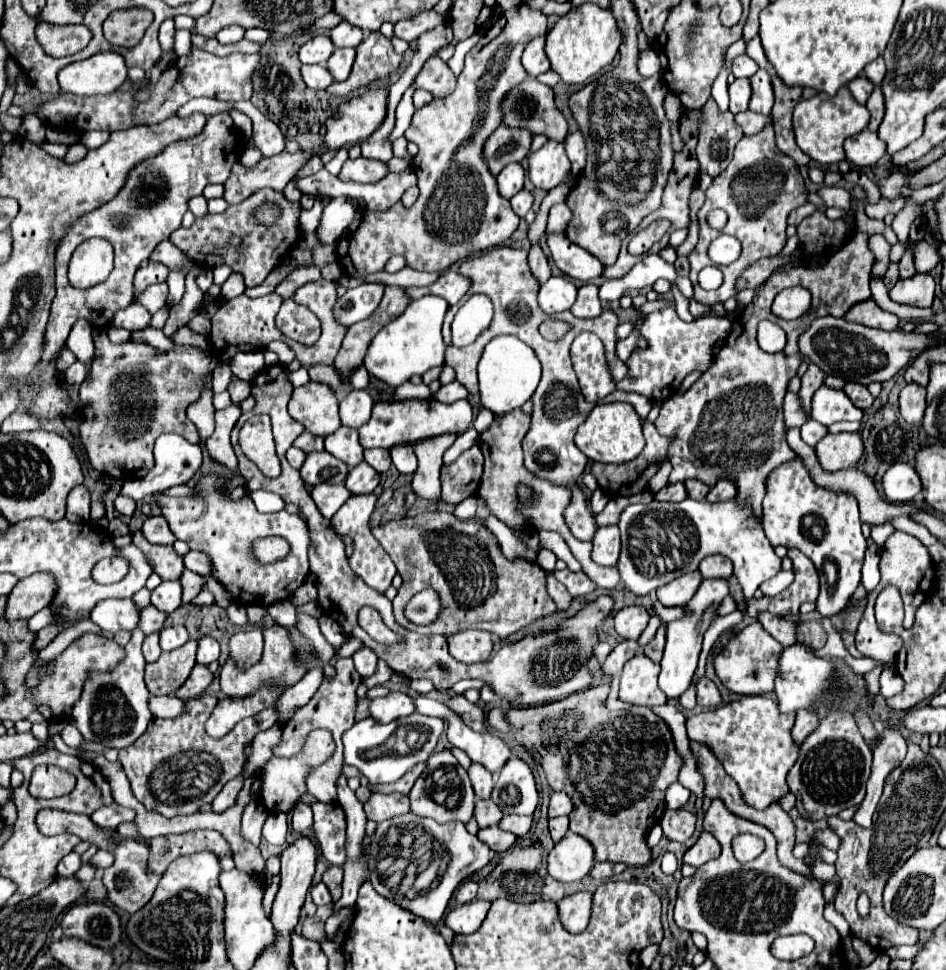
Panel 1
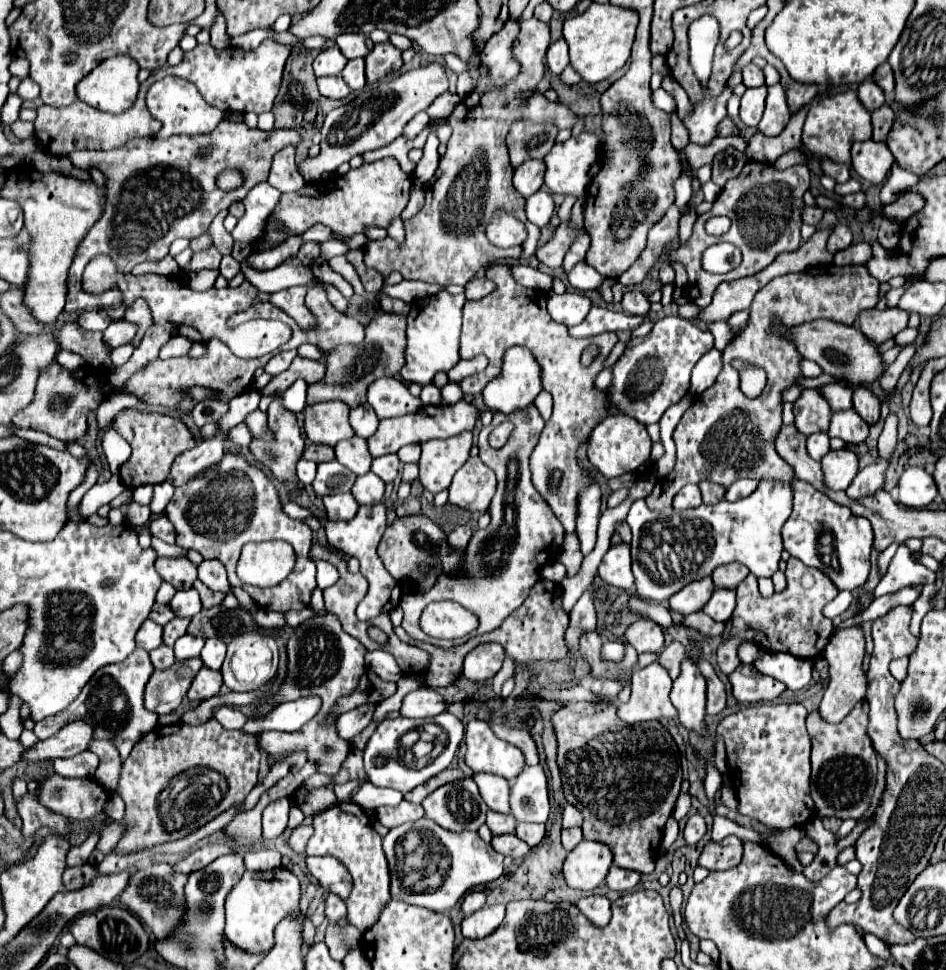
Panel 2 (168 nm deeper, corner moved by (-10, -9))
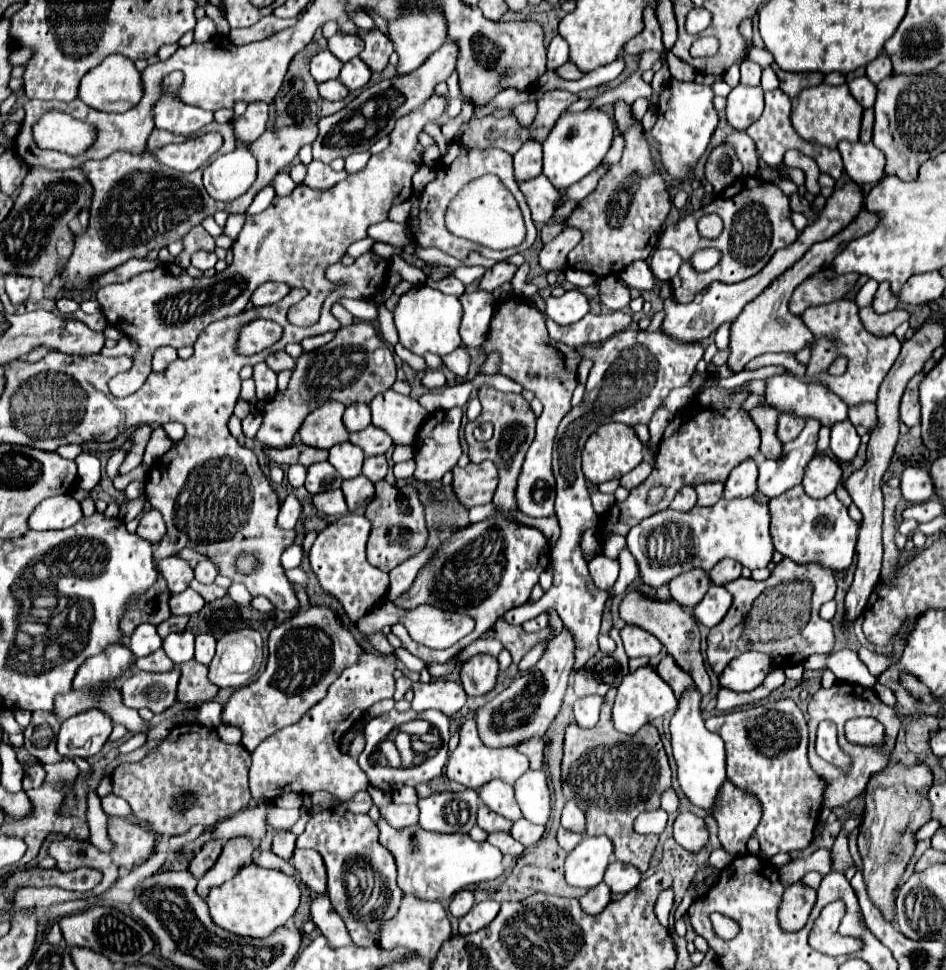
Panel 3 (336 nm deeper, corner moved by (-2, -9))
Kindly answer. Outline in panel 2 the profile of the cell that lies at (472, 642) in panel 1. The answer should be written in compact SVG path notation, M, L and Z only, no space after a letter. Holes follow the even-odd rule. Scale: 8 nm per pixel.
M480 644L464 660L462 674L472 682L486 682L496 676L504 662L504 648L500 644Z

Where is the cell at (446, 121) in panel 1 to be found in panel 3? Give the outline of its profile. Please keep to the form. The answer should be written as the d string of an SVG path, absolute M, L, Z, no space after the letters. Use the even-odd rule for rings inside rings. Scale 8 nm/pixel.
M452 140L452 142L450 142L448 152L440 158L440 162L438 162L438 166L436 166L436 178L434 178L432 182L428 182L426 188L420 192L420 214L418 214L418 218L420 218L418 232L412 234L414 240L416 240L416 244L420 244L422 248L432 248L432 246L434 246L434 248L438 248L438 250L442 250L442 252L458 258L458 260L466 260L470 252L478 252L478 254L482 254L484 258L506 260L506 258L512 256L512 254L518 254L518 252L528 250L528 248L534 244L536 236L538 236L538 230L536 230L536 226L534 226L534 222L532 222L532 218L530 218L528 204L524 202L524 196L522 196L522 192L520 192L520 188L518 188L518 184L514 182L514 176L512 176L512 156L506 154L504 150L498 150L498 148L470 148L470 146L460 144L460 140ZM484 174L496 174L496 176L502 180L502 184L512 192L512 196L516 198L516 202L518 202L518 206L520 206L520 210L522 210L524 224L526 224L526 230L528 230L528 232L526 232L526 240L520 244L520 250L494 252L494 250L488 250L488 248L484 248L484 246L472 244L472 242L468 242L468 240L464 240L464 238L460 238L460 236L454 236L454 234L448 232L448 228L446 228L446 210L448 210L450 202L456 198L456 194L458 194L466 184L470 184L472 180L476 180L476 178L480 178L480 176L484 176Z

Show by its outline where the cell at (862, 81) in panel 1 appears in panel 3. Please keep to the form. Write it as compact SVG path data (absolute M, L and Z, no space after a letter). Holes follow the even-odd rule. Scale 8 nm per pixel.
M864 76L864 78L854 78L850 84L850 92L852 96L858 100L858 104L862 108L872 108L874 100L876 100L876 86Z

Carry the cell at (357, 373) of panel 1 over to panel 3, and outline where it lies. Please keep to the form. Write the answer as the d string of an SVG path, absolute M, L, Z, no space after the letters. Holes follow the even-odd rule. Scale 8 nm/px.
M392 388L372 398L370 410L372 424L384 428L392 436L394 446L412 446L416 432L428 416L414 398L398 394Z

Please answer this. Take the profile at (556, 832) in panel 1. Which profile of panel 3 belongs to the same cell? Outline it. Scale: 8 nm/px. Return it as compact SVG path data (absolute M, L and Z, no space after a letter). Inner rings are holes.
M558 828L558 844L560 844L560 848L562 850L566 850L566 852L570 852L570 850L574 850L574 846L584 838L582 834L574 834L574 832L568 832L568 830L564 830L564 828Z

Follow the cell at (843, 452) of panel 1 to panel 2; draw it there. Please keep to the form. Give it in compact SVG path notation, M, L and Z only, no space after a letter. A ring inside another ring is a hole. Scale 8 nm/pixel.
M848 448L830 450L820 464L824 474L824 484L830 490L846 490L858 472L858 458Z

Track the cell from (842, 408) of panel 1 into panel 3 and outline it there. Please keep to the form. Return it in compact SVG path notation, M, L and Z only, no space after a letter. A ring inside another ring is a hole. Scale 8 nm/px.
M848 420L834 424L830 434L830 450L832 454L840 460L840 462L850 462L860 446L860 436L856 432L856 428L852 428L852 424Z

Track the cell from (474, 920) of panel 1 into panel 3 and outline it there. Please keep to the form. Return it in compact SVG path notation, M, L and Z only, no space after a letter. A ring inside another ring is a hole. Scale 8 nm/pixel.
M494 900L474 904L472 910L460 918L460 934L470 934L480 928L486 928L496 918L498 910L500 910L500 904Z

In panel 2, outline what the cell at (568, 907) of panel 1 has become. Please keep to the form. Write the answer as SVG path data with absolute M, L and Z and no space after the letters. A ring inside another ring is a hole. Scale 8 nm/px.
M586 896L578 902L578 908L584 916L588 916L588 920L592 920L596 926L604 928L610 920L610 900L606 896Z

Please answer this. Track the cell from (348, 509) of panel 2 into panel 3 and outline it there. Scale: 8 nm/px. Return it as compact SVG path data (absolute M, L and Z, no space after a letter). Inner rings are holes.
M332 490L332 492L322 492L314 496L314 506L320 514L328 514L328 516L342 516L348 512L346 500L342 490Z

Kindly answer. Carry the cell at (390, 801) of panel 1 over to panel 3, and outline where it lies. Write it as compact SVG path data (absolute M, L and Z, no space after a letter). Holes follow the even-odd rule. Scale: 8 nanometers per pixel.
M386 804L380 806L380 816L394 828L412 826L418 822L418 806L406 806L406 804Z

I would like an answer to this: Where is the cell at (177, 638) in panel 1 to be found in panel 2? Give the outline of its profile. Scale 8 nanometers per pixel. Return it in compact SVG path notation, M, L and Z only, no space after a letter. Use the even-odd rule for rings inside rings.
M192 634L180 636L180 640L176 640L176 644L174 644L176 660L188 660L188 658L200 656L202 646L204 646L204 638L200 638L200 636L192 636Z

